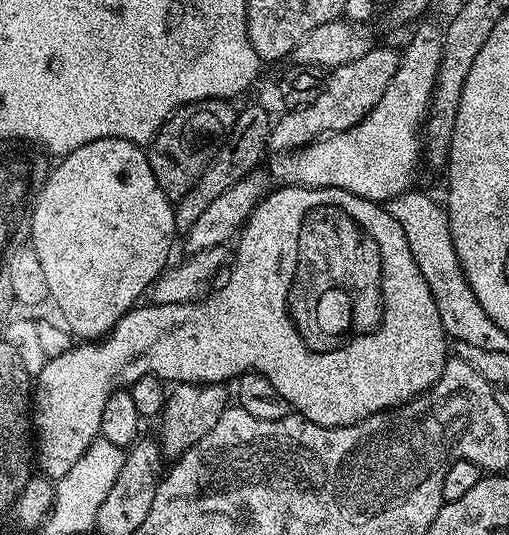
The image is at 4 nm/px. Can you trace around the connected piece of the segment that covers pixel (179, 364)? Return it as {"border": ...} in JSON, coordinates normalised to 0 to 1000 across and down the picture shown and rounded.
{"border":[[[548,348],[538,355],[542,359],[527,357],[519,364],[468,436],[462,471],[458,464],[458,492],[450,501],[454,518],[440,538],[424,536],[413,550],[377,561],[371,568],[291,564],[289,570],[283,566],[267,572],[248,583],[208,628],[185,639],[149,641],[130,658],[90,675],[86,688],[65,710],[65,804],[73,821],[73,864],[84,871],[86,892],[120,893],[132,886],[151,856],[159,856],[159,849],[167,849],[196,813],[198,778],[206,774],[206,755],[220,736],[287,703],[310,703],[322,714],[344,718],[444,720],[446,710],[460,712],[483,695],[503,695],[536,714],[536,723],[560,742],[560,751],[568,751],[585,776],[640,800],[670,800],[709,789],[743,770],[766,770],[770,763],[802,755],[817,740],[831,738],[859,716],[882,671],[882,630],[866,609],[866,587],[859,587],[859,564],[851,564],[851,550],[843,550],[843,533],[837,531],[827,505],[819,505],[819,490],[811,490],[804,452],[796,452],[796,430],[780,422],[758,387],[701,363],[686,363],[686,355],[660,351]]]}

